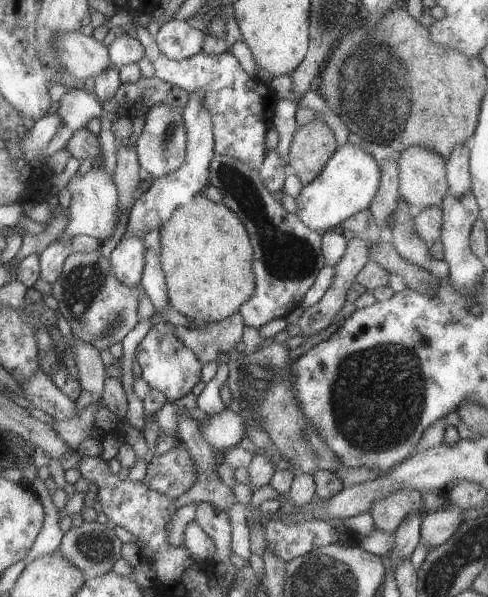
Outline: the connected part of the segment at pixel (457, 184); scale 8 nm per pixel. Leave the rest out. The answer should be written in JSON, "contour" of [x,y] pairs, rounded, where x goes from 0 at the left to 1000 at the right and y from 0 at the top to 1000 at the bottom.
{"contour":[[[963,241],[939,243],[922,256],[914,270],[916,303],[920,320],[932,330],[945,330],[965,315],[965,288],[961,268],[965,263]]]}

